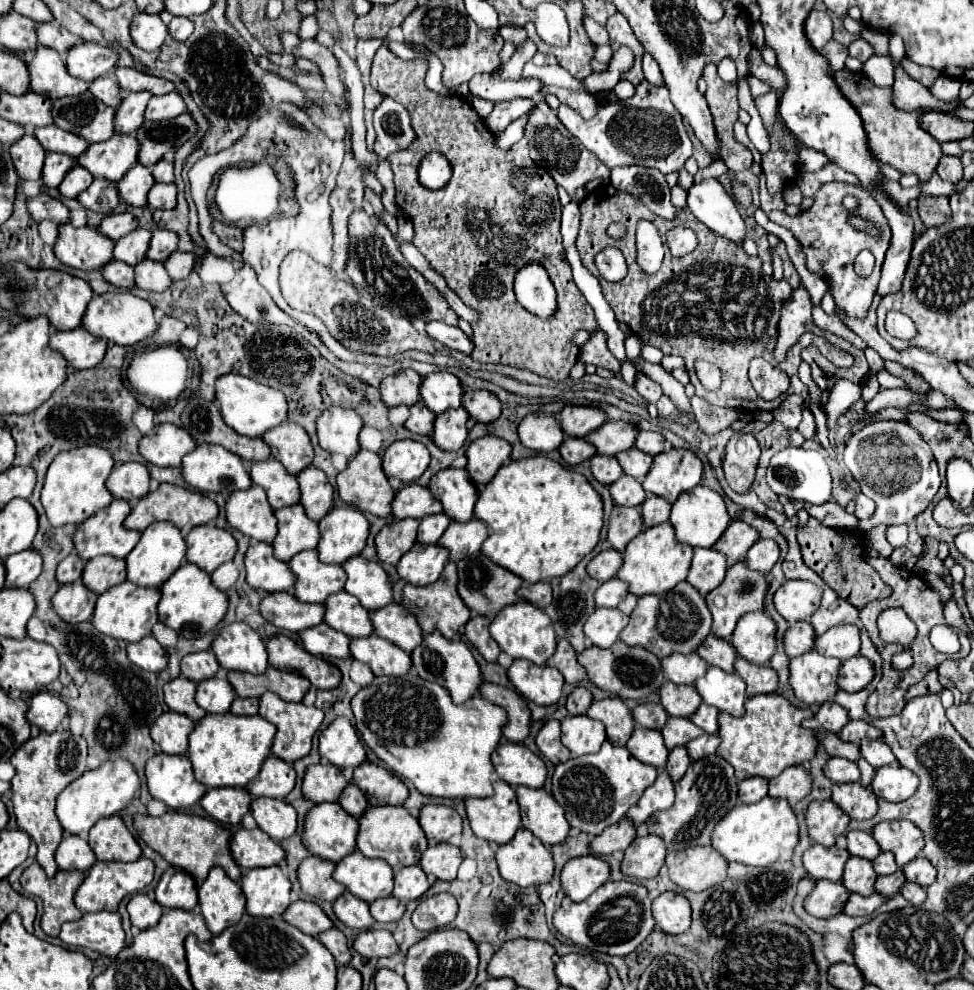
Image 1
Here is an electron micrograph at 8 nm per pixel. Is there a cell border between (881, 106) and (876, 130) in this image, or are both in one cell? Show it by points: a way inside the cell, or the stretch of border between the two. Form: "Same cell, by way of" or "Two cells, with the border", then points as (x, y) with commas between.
Same cell, by way of (879, 118)

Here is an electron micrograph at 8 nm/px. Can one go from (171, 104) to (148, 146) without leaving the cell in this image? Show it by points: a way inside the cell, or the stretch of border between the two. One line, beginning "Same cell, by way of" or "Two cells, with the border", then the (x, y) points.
Two cells, with the border (144, 120), (153, 122), (172, 120), (173, 118), (176, 118), (177, 116), (180, 116), (181, 114), (184, 114), (186, 111), (188, 111)

